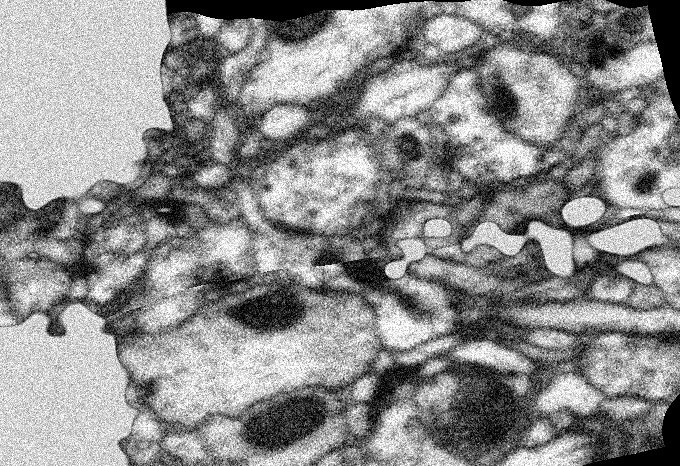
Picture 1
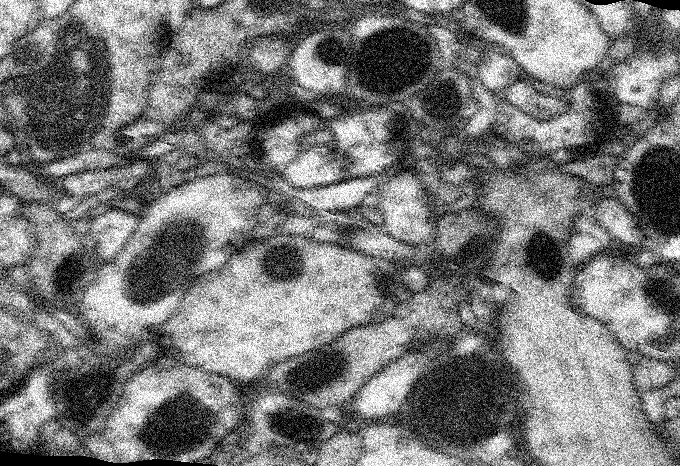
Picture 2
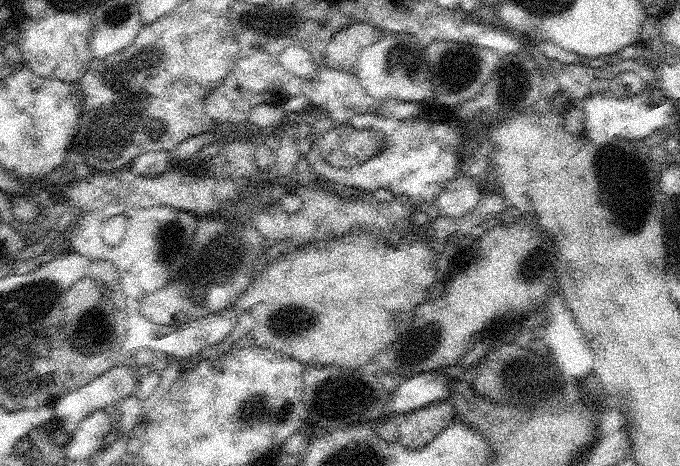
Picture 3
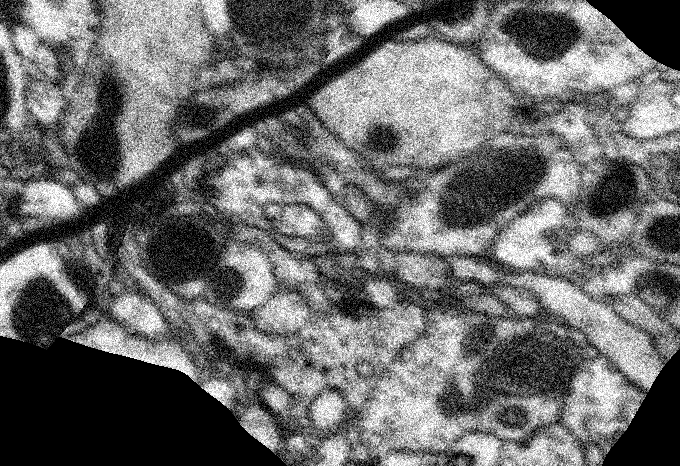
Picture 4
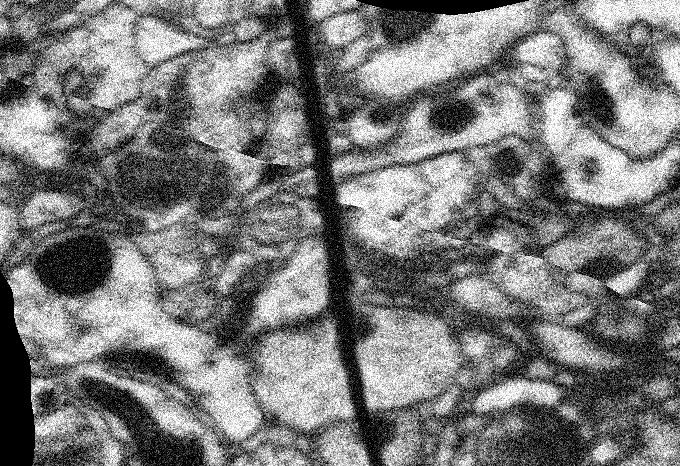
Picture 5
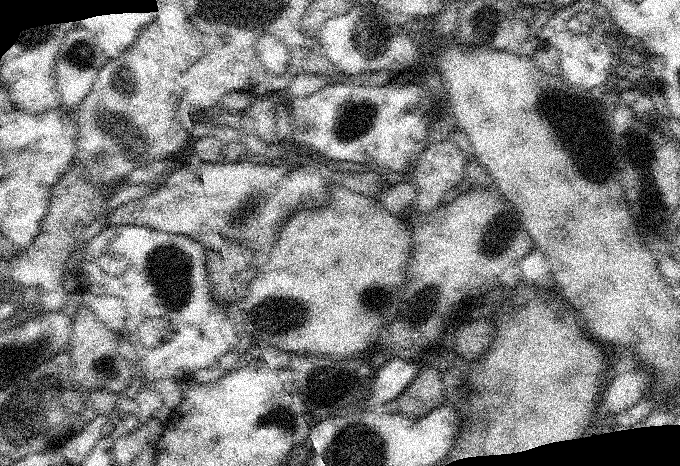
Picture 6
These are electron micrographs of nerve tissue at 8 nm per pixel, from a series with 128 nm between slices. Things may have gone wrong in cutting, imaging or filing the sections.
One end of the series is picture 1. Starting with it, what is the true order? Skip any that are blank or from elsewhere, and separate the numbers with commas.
1, 5, 2, 4, 3, 6

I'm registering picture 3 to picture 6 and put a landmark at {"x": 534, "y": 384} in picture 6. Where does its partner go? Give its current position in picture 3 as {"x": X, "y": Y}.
{"x": 534, "y": 424}

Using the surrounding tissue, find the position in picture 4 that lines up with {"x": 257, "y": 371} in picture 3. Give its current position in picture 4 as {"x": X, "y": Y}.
{"x": 522, "y": 74}

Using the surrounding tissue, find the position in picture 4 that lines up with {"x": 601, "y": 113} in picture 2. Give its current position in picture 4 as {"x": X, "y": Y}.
{"x": 6, "y": 196}

